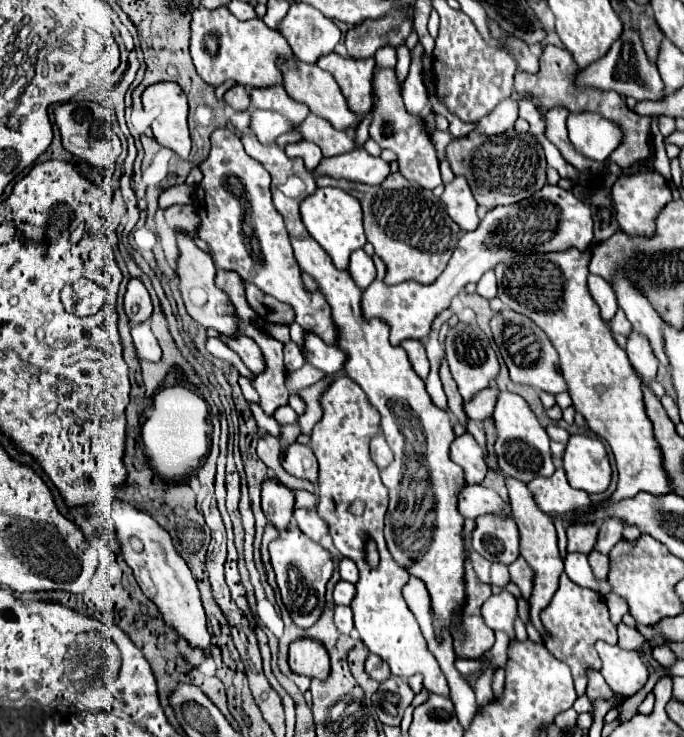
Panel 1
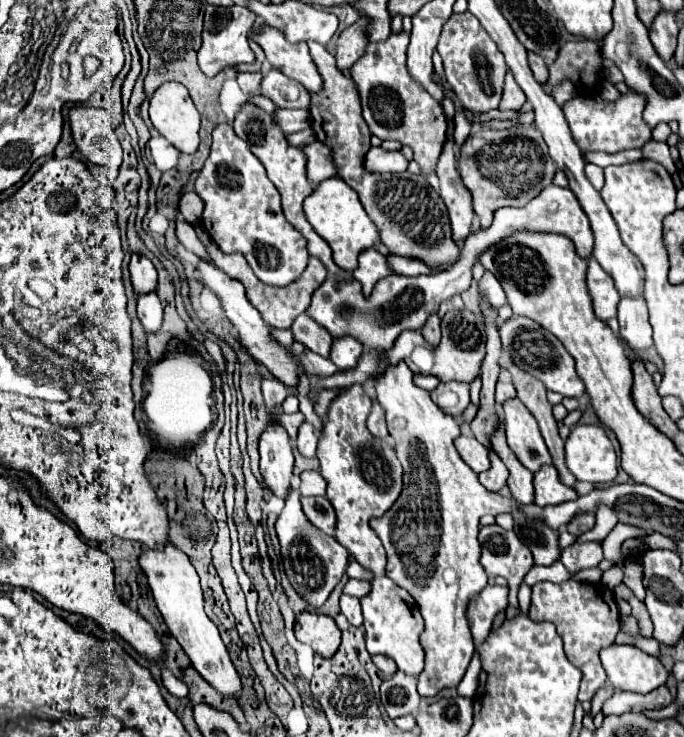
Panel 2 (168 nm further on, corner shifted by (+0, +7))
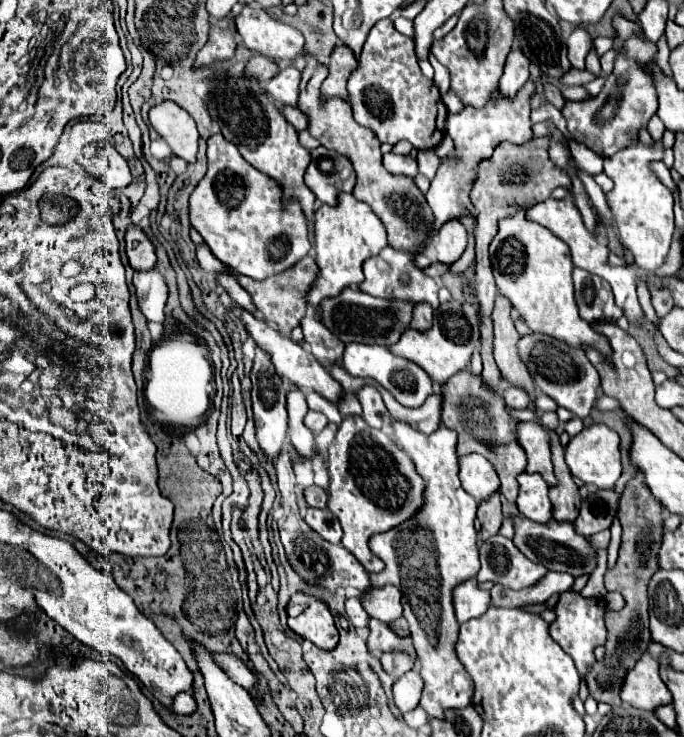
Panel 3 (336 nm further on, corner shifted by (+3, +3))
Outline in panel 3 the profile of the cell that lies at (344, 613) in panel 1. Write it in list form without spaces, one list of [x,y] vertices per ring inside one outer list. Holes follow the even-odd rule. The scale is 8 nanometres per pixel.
[[[347,599],[345,601],[345,611],[347,611],[347,619],[351,621],[351,625],[353,627],[367,627],[367,619],[369,619],[369,615],[367,615],[367,611],[363,609],[363,605],[361,605],[361,601],[359,599]]]

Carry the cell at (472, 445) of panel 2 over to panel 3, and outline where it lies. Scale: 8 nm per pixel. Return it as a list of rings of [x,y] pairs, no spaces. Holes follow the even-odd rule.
[[[475,453],[463,455],[459,457],[459,469],[463,489],[467,489],[467,493],[471,493],[477,501],[487,499],[499,489],[499,477],[485,457]]]

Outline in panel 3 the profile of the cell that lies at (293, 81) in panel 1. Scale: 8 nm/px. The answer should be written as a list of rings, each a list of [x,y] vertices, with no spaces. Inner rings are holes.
[[[257,5],[243,7],[235,17],[237,31],[247,49],[273,61],[293,61],[301,55],[305,39],[299,29],[285,25]]]

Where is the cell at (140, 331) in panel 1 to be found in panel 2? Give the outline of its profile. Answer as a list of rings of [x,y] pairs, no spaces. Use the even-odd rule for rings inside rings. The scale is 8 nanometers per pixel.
[[[156,289],[138,295],[138,319],[142,321],[148,333],[156,331],[162,325],[162,315],[164,315],[164,307]]]

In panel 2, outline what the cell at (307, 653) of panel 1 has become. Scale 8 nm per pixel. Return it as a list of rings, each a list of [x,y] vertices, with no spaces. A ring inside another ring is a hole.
[[[300,611],[294,623],[296,639],[312,645],[314,653],[322,657],[332,657],[340,647],[340,629],[336,621],[328,615],[316,611]]]

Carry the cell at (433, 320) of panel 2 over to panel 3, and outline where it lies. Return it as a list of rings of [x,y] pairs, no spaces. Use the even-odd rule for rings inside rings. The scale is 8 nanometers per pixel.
[[[417,303],[411,327],[415,331],[427,331],[427,329],[431,329],[431,325],[433,325],[433,309],[431,309],[431,305]]]

